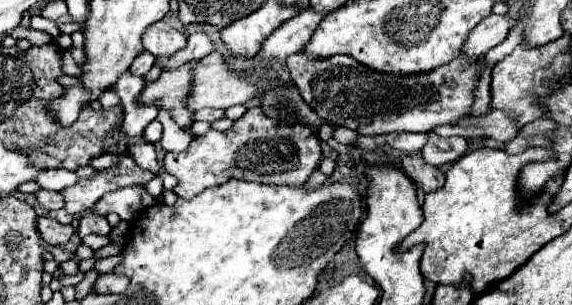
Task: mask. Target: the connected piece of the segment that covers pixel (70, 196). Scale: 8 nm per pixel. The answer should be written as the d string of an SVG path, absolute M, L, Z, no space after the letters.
M121 154L111 168L95 172L89 178L81 178L81 180L77 180L75 186L61 190L61 196L65 200L63 210L71 216L83 214L103 194L119 190L119 188L135 186L135 184L145 186L153 178L155 178L155 174L141 170L129 154Z

